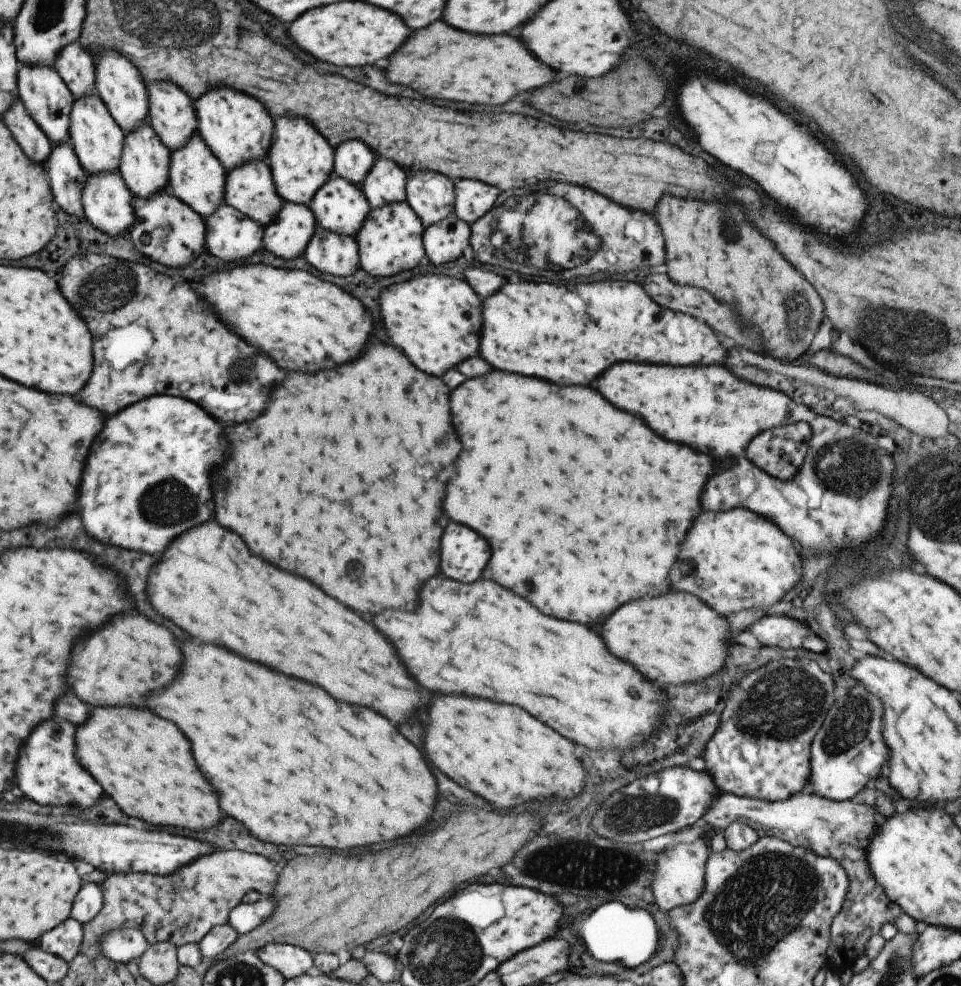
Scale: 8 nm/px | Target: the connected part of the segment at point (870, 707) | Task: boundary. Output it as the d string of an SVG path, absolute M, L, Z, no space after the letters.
M861 683L852 686L850 690L848 689L847 694L835 700L834 705L826 714L823 726L818 730L810 748L811 772L809 774L807 791L829 800L852 800L865 787L885 772L891 753L883 738L884 712L881 701L865 689Z

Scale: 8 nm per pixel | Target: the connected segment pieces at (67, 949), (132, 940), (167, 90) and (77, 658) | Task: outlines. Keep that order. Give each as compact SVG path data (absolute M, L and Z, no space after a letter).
M72 918L46 932L36 943L43 951L70 963L81 950L83 925Z
M135 929L111 931L101 939L101 952L116 963L138 962L149 948L146 938Z
M169 81L146 83L146 86L149 91L148 124L171 152L178 151L198 131L194 101Z
M120 616L76 644L68 682L74 694L92 706L138 706L146 708L146 696L168 686L182 668L182 652L168 628L144 616Z

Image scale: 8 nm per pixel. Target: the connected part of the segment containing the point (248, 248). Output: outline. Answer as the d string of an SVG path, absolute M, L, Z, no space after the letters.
M221 205L216 212L204 220L204 222L206 226L206 248L208 248L216 258L220 258L220 260L226 260L226 262L244 260L244 258L256 254L256 252L263 248L264 228L229 205Z

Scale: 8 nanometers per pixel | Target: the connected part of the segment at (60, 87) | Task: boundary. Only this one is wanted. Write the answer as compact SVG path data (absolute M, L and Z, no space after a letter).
M20 64L17 75L19 100L22 102L26 113L38 124L51 145L62 145L69 139L70 114L72 113L75 99L70 90L62 81L56 69L49 67L32 67Z

